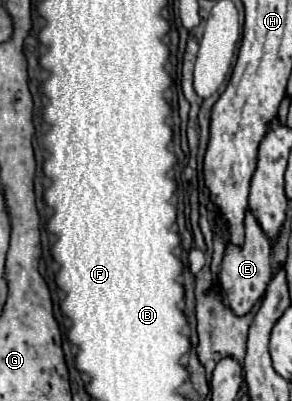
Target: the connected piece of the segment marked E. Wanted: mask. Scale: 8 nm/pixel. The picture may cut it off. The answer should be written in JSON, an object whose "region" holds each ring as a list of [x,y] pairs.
{"region":[[[247,209],[245,241],[243,241],[243,245],[233,245],[233,243],[225,245],[223,265],[221,265],[221,271],[219,271],[219,285],[225,293],[227,305],[237,315],[249,313],[253,309],[253,305],[263,297],[263,293],[265,293],[265,289],[271,281],[271,275],[273,275],[273,269],[271,269],[271,241],[265,235],[265,231],[259,227],[259,221],[251,213],[251,209]]]}

